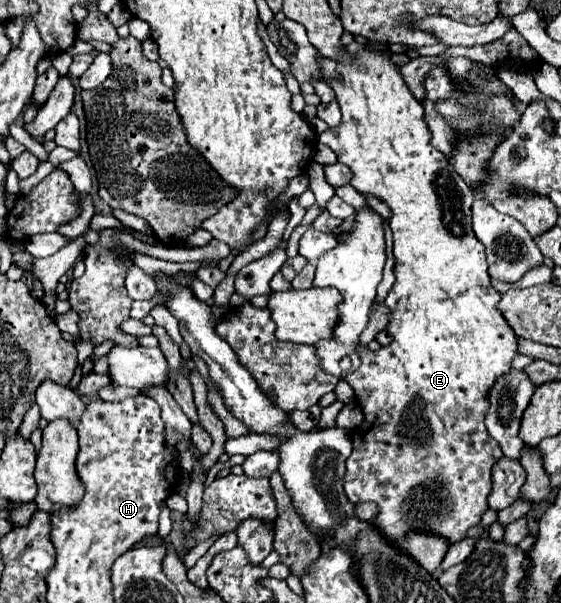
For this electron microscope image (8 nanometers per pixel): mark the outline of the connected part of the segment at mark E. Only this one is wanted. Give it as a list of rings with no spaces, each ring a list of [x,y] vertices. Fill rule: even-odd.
[[[383,50],[357,54],[357,62],[337,64],[337,70],[341,74],[341,82],[331,80],[329,86],[335,90],[337,102],[341,106],[343,120],[341,120],[341,124],[337,128],[321,132],[319,142],[327,144],[337,154],[339,162],[353,170],[351,186],[359,194],[373,196],[373,198],[377,198],[377,200],[381,200],[381,202],[385,202],[389,206],[389,210],[391,210],[389,226],[391,226],[391,232],[393,232],[393,254],[395,254],[395,284],[393,284],[393,288],[389,290],[389,294],[385,298],[385,306],[389,308],[389,324],[387,324],[385,330],[387,330],[389,336],[393,336],[393,342],[389,346],[383,346],[377,352],[371,352],[371,350],[359,346],[361,366],[359,366],[359,370],[345,376],[345,380],[355,390],[355,402],[359,404],[359,408],[365,414],[363,424],[353,430],[353,452],[347,458],[345,494],[353,504],[355,502],[375,502],[377,510],[379,510],[375,520],[373,520],[375,526],[379,526],[379,530],[383,530],[383,534],[387,534],[387,536],[391,536],[395,540],[407,538],[409,532],[425,532],[425,534],[435,534],[435,536],[447,538],[449,544],[455,544],[455,542],[461,542],[467,536],[467,530],[471,530],[473,526],[477,526],[481,522],[481,516],[489,508],[487,506],[487,494],[491,492],[491,468],[495,466],[495,462],[499,462],[503,452],[501,452],[501,446],[487,434],[487,426],[485,426],[485,416],[487,416],[487,406],[489,406],[487,404],[487,394],[489,394],[491,386],[499,378],[503,378],[503,376],[507,376],[511,372],[511,362],[519,354],[519,350],[517,350],[519,344],[517,344],[515,332],[511,332],[511,326],[507,326],[507,320],[503,318],[503,312],[497,310],[501,294],[491,286],[491,278],[487,274],[483,244],[479,242],[479,238],[475,238],[475,234],[471,230],[471,202],[475,200],[475,194],[463,182],[463,178],[459,178],[453,164],[429,144],[431,132],[429,132],[429,128],[427,128],[427,124],[423,120],[421,102],[403,84],[403,78],[401,78],[399,70],[383,54]],[[391,408],[405,408],[405,412],[397,420],[397,418],[391,416],[391,412],[389,412]]]

